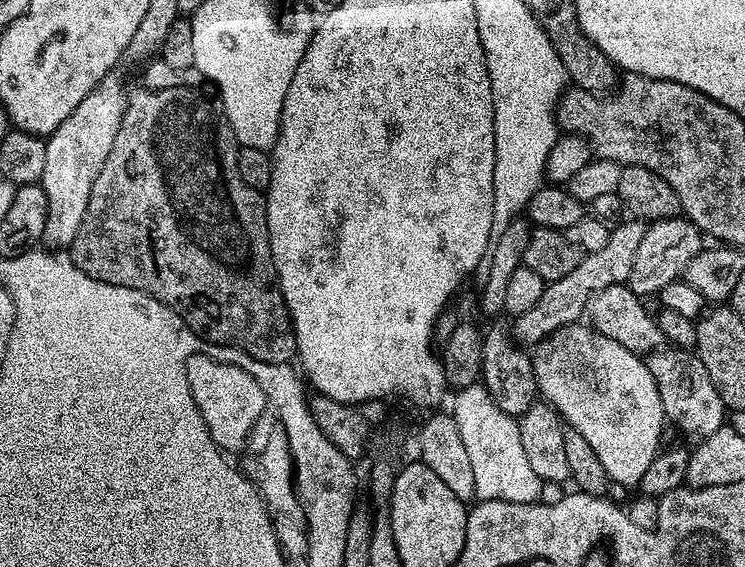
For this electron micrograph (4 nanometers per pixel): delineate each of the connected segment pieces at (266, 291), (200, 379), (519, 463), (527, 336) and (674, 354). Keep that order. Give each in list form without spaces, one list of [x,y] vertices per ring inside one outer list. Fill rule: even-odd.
[[[156,58],[156,61],[141,74],[140,88],[134,90],[132,88],[127,93],[128,107],[121,125],[118,126],[109,156],[102,162],[101,169],[94,178],[89,205],[86,207],[86,214],[77,237],[70,247],[70,255],[74,266],[78,266],[82,274],[90,274],[90,278],[114,286],[133,288],[145,292],[147,296],[153,296],[158,302],[177,312],[201,341],[208,343],[209,340],[210,343],[221,344],[224,348],[237,348],[238,351],[244,352],[240,354],[254,360],[286,364],[296,356],[296,335],[288,307],[282,298],[278,274],[274,270],[274,258],[270,254],[270,234],[264,205],[266,196],[261,189],[246,186],[246,182],[242,182],[242,174],[238,170],[238,154],[241,147],[236,143],[234,130],[228,124],[228,117],[218,111],[215,103],[212,105],[204,97],[200,84],[202,85],[202,77],[195,67],[190,67],[184,72],[174,70],[174,66],[170,66],[162,58]]]
[[[207,351],[195,352],[186,362],[186,382],[190,382],[190,394],[194,394],[194,406],[210,430],[216,447],[225,453],[233,454],[248,440],[248,435],[256,428],[256,423],[264,416],[264,408],[269,407],[267,398],[262,394],[262,386],[240,368],[239,363],[227,364],[207,356]]]
[[[477,382],[459,389],[452,400],[450,414],[458,426],[458,434],[466,445],[470,466],[474,466],[475,499],[501,500],[519,504],[535,504],[541,499],[542,481],[530,466],[522,451],[519,423],[513,417],[505,416],[504,411],[494,402],[494,398]]]
[[[628,218],[624,228],[612,228],[612,237],[602,246],[602,250],[581,255],[578,266],[566,274],[566,278],[545,283],[542,298],[538,298],[538,306],[526,310],[526,314],[515,317],[511,321],[510,331],[513,340],[521,346],[535,346],[568,324],[575,324],[587,313],[590,298],[598,294],[598,290],[606,290],[606,286],[625,283],[632,273],[632,260],[638,250],[638,242],[644,237],[645,221]]]
[[[664,346],[647,353],[646,363],[662,398],[662,410],[669,421],[672,420],[692,439],[699,442],[710,438],[714,430],[725,427],[726,409],[714,382],[710,382],[710,373],[696,356],[695,351],[675,346]]]

